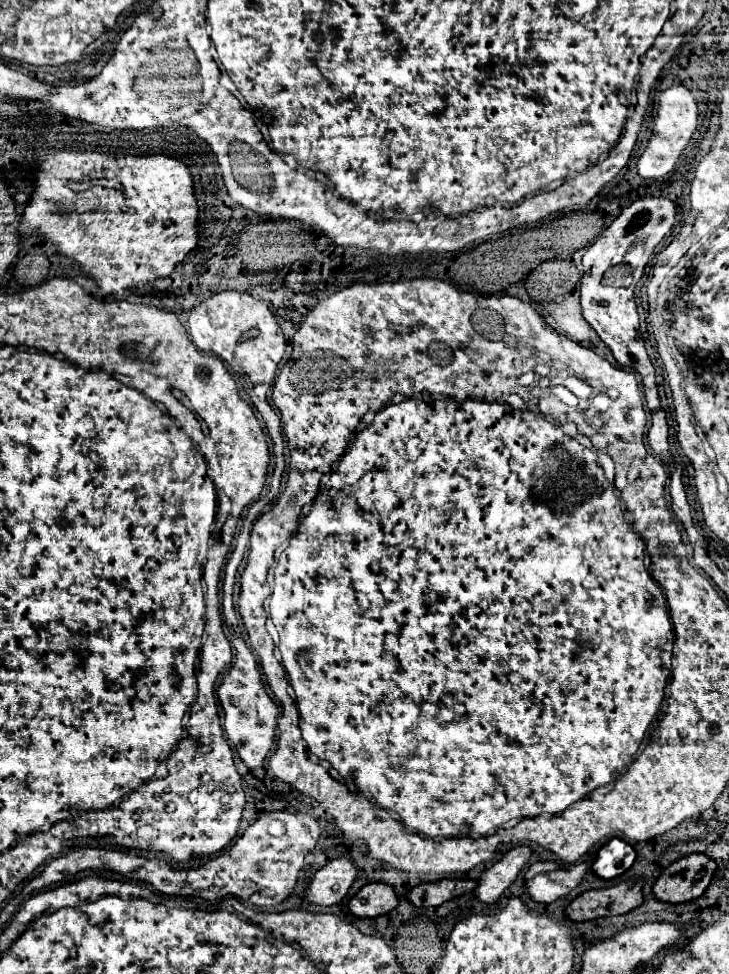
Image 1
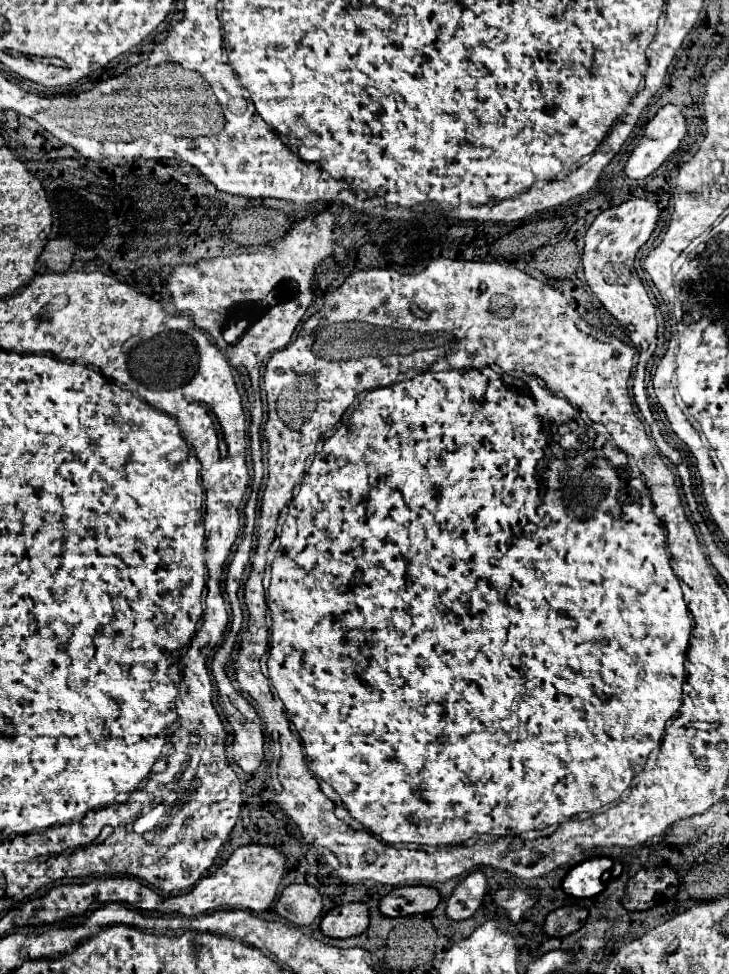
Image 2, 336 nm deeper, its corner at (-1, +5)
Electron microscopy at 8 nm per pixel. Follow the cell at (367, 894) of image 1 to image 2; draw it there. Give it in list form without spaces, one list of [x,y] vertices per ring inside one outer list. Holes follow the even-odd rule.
[[[350,902],[332,908],[320,922],[320,928],[326,936],[348,938],[358,936],[368,928],[370,914],[364,902]]]

